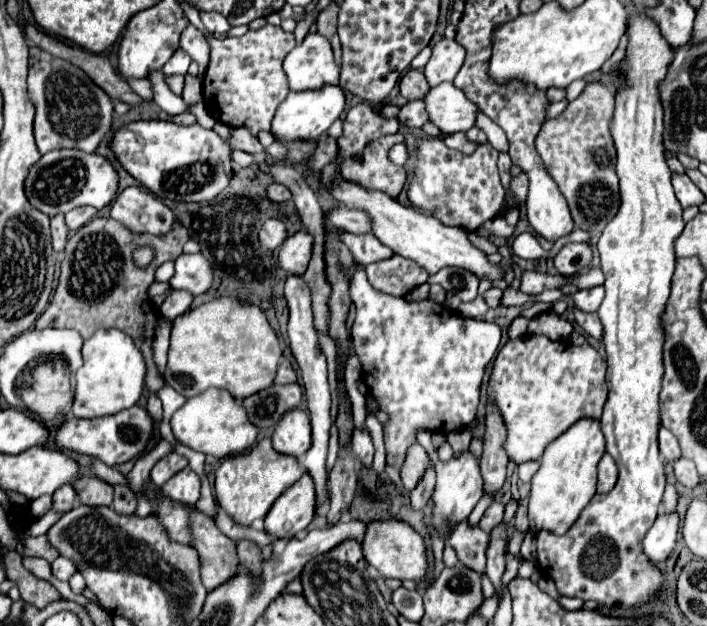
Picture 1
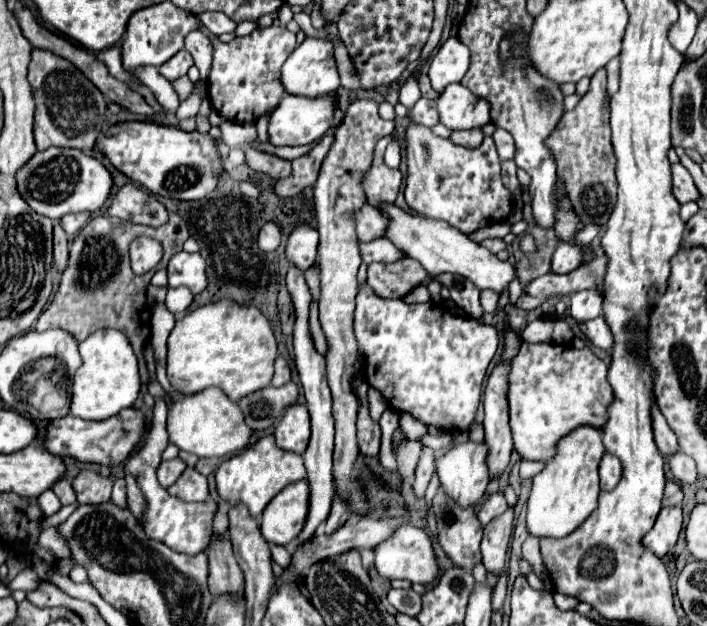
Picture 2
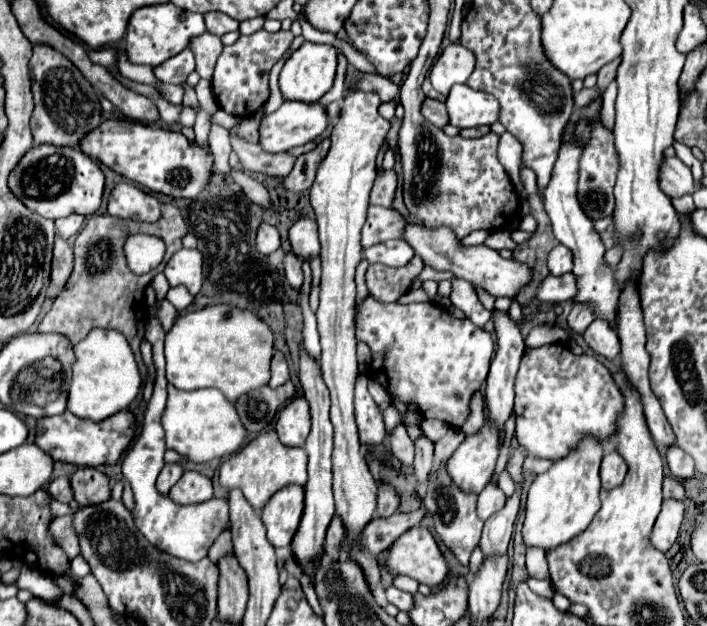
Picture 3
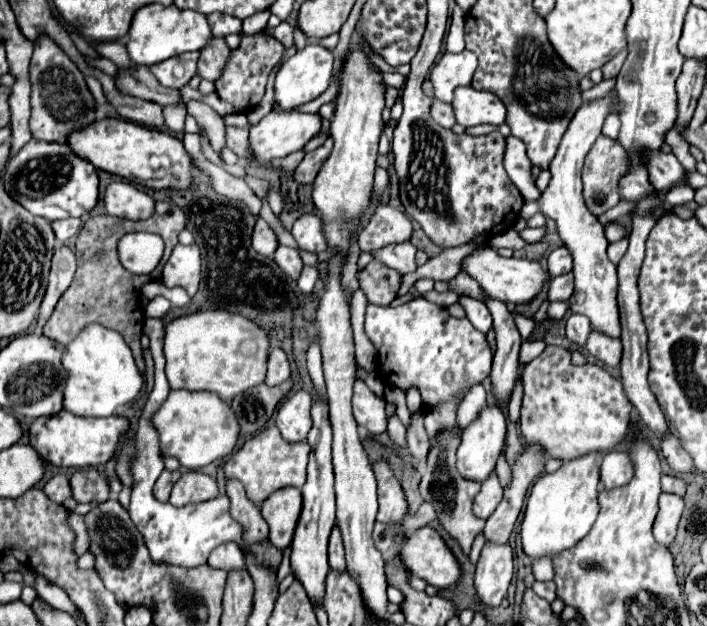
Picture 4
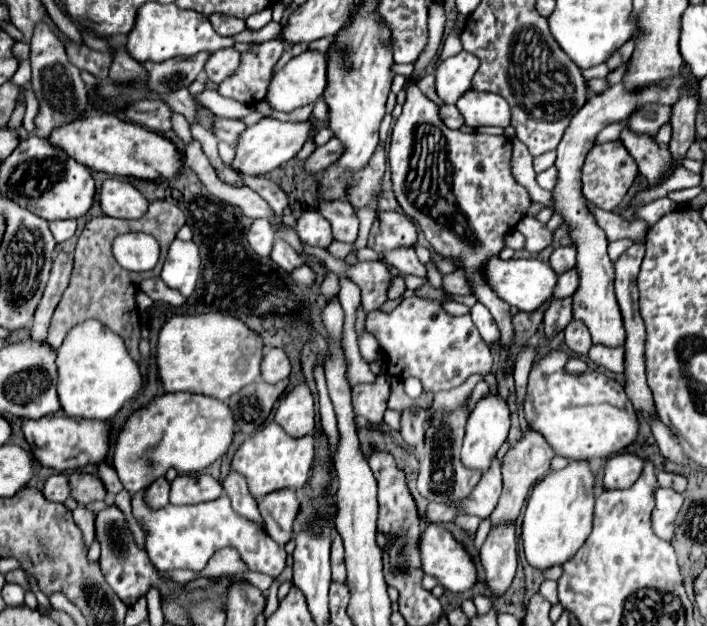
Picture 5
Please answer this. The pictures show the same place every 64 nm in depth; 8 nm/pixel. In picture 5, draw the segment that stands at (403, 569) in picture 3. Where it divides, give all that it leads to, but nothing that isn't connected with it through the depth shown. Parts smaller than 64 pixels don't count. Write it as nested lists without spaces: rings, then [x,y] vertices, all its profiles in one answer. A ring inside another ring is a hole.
[[[428,524],[420,540],[420,554],[422,554],[422,570],[430,576],[436,576],[446,590],[464,592],[476,584],[474,556],[452,536],[450,530],[436,524]]]

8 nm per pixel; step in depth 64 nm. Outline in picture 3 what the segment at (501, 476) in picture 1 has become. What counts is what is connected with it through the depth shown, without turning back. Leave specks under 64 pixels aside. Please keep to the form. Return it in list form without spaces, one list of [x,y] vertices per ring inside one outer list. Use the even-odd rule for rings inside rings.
[[[492,310],[492,316],[494,316],[494,328],[496,328],[496,354],[492,358],[484,396],[486,396],[486,404],[488,404],[488,420],[496,422],[500,426],[500,432],[504,438],[504,422],[508,420],[508,416],[514,408],[514,378],[516,378],[518,366],[520,366],[520,360],[524,356],[526,344],[524,344],[524,336],[520,334],[520,328],[510,320],[508,312]]]

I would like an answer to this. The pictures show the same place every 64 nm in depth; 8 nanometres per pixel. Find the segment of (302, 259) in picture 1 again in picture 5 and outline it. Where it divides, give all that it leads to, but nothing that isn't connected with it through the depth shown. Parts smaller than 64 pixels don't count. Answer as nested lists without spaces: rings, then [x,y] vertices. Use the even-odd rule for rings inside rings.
[[[306,210],[298,218],[298,236],[300,240],[322,248],[330,246],[330,242],[334,240],[330,222],[318,210]]]

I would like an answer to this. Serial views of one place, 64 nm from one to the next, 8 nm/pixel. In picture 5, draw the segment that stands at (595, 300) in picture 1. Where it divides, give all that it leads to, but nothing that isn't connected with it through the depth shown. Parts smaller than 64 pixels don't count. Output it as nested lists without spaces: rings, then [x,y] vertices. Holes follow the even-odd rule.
[[[572,320],[572,322],[568,324],[568,328],[564,330],[564,334],[566,334],[566,346],[568,346],[572,352],[576,352],[576,354],[580,354],[580,356],[586,356],[588,350],[592,348],[590,332],[588,332],[588,328],[584,326],[584,322]]]

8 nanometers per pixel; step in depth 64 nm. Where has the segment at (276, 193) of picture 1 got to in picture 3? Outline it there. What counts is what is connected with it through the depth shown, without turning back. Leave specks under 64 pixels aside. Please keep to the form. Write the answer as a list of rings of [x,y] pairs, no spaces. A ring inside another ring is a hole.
[[[324,138],[312,152],[297,157],[292,172],[284,178],[284,188],[290,192],[304,192],[314,184],[316,170],[330,150],[330,138]]]

